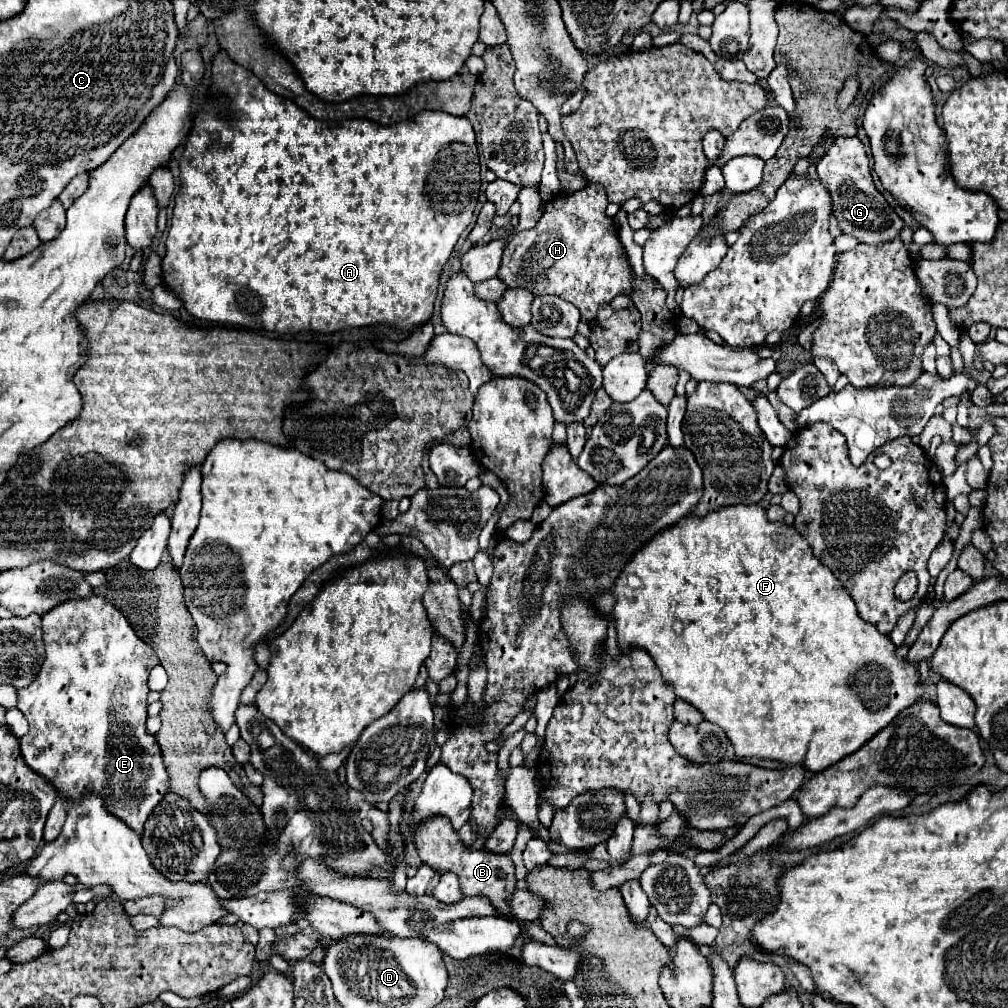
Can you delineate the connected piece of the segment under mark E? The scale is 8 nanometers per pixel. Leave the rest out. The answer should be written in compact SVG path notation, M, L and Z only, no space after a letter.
M98 595L54 607L42 617L42 637L46 645L42 669L28 687L18 689L18 709L30 725L30 731L20 739L24 761L70 801L88 793L102 795L112 815L142 833L150 811L170 785L160 747L154 735L146 733L148 673L158 665L158 655L134 633L124 615L116 607L106 607Z

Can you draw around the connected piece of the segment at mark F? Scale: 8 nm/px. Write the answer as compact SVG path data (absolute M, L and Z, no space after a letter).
M730 505L730 507L718 507L718 509L710 511L710 513L704 515L704 517L688 515L686 519L682 519L682 523L674 523L674 527L672 527L670 531L662 531L662 535L654 535L654 539L650 539L650 543L646 543L646 547L642 547L642 551L636 551L636 553L634 553L634 559L630 559L630 563L626 563L626 567L622 569L622 575L618 575L618 579L616 579L614 587L610 589L610 593L614 595L614 601L616 601L614 607L612 607L612 619L616 621L618 651L620 651L620 653L630 653L632 649L644 649L644 651L648 651L648 655L654 659L656 667L662 671L662 677L664 677L668 683L672 683L676 695L678 695L680 699L688 701L690 705L694 705L694 707L704 715L706 721L716 723L716 725L728 735L728 739L732 741L734 751L736 751L738 757L764 757L764 759L776 759L776 761L782 761L782 763L788 763L788 765L794 765L794 763L802 763L802 761L804 761L808 771L818 773L818 771L834 765L834 763L840 761L842 757L858 751L868 739L872 739L882 727L886 727L886 723L890 723L902 709L906 709L908 705L912 705L914 701L918 701L918 699L922 697L922 687L920 687L920 683L918 683L918 669L916 669L914 665L906 663L906 659L898 659L898 657L894 655L894 649L896 649L896 647L894 647L894 643L890 641L890 637L878 633L878 629L876 629L874 625L870 625L870 623L866 623L864 619L858 617L856 605L854 605L852 597L850 597L848 591L842 587L842 583L832 575L832 571L830 571L828 567L824 567L824 565L814 557L814 553L810 551L810 545L806 543L806 539L804 539L792 525L786 525L786 523L782 523L782 521L770 523L770 521L766 519L766 513L764 513L764 509L762 509L760 505Z

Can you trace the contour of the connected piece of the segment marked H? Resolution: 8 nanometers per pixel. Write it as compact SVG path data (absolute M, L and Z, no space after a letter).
M590 183L576 193L558 193L544 205L536 227L520 231L504 249L498 277L508 287L524 287L534 295L558 295L580 309L582 321L592 321L598 309L618 295L632 295L632 269L618 237L618 227L606 215L606 189Z

